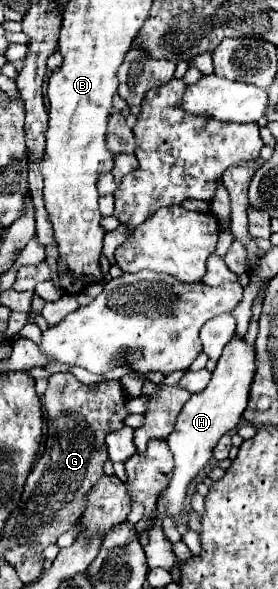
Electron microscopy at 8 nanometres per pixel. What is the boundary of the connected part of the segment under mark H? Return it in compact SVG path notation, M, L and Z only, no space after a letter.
M234 335L228 341L228 345L224 347L224 351L222 351L222 355L218 359L218 365L212 371L212 379L210 379L208 387L202 393L192 395L188 399L188 403L182 407L182 411L178 415L178 421L176 421L176 427L166 439L168 445L170 445L170 451L174 455L176 467L174 467L172 479L170 479L170 485L164 491L164 497L158 503L158 517L154 519L154 529L148 531L150 543L144 547L150 569L162 567L162 569L170 571L176 565L176 557L174 557L174 553L170 549L172 543L162 531L164 513L168 513L174 523L178 523L182 519L188 483L208 465L208 461L212 459L212 449L218 443L218 439L224 433L228 433L228 431L238 427L238 423L242 419L242 413L244 413L244 409L248 405L248 393L250 393L250 385L252 385L254 373L256 373L256 349L252 345L248 345L244 337L236 337Z

